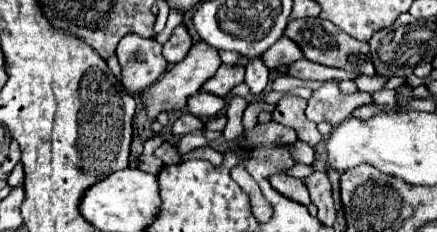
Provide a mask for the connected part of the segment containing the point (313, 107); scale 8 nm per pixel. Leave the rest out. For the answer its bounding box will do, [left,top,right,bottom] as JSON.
[305,83,369,125]

